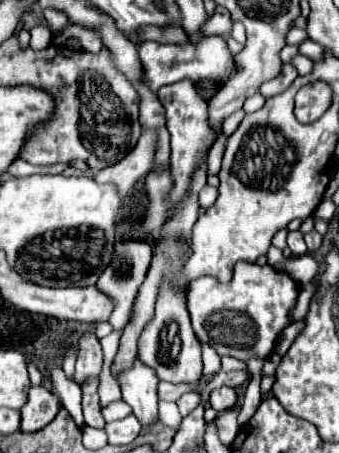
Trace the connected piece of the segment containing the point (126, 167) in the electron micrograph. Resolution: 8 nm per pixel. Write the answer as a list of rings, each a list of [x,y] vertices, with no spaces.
[[[144,130],[134,150],[118,164],[98,170],[94,180],[98,180],[98,184],[102,182],[116,184],[120,198],[124,198],[152,170],[154,152],[156,152],[156,134]]]

